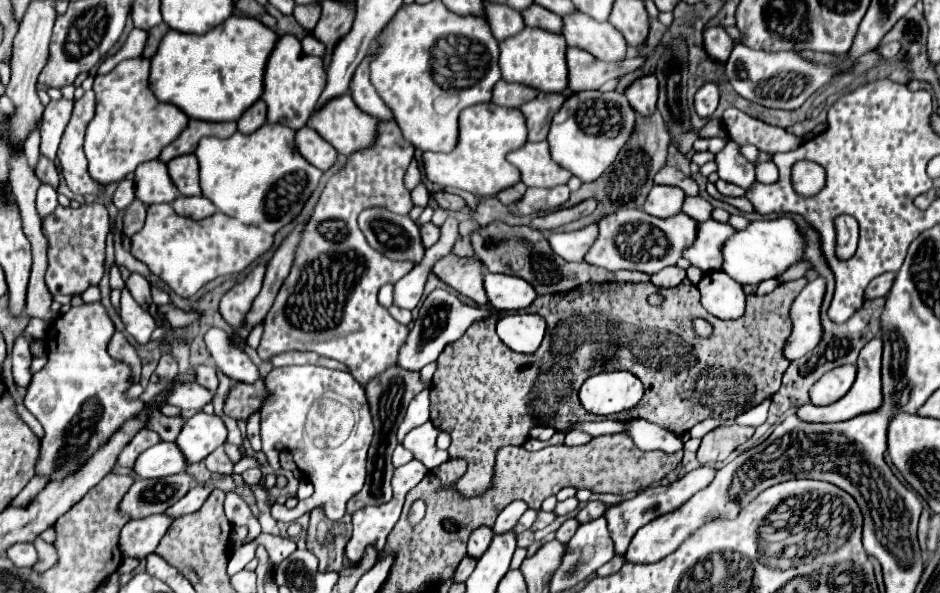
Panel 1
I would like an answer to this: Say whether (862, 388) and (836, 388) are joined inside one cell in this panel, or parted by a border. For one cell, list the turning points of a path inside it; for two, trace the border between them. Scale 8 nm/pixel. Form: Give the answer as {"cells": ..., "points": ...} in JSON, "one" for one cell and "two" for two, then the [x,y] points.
{"cells":"two","points":[[810,403],[814,404],[814,406],[827,406],[843,398],[855,382],[856,366]]}

